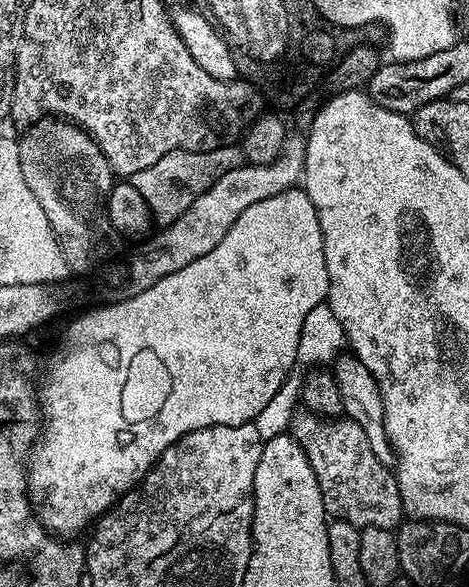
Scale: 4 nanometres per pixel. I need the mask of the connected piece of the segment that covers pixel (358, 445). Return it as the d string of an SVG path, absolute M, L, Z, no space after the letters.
M298 413L292 420L292 434L316 473L327 516L343 519L360 529L379 527L385 531L403 522L397 474L372 453L372 445L368 445L360 425L345 417L324 419L320 415Z

